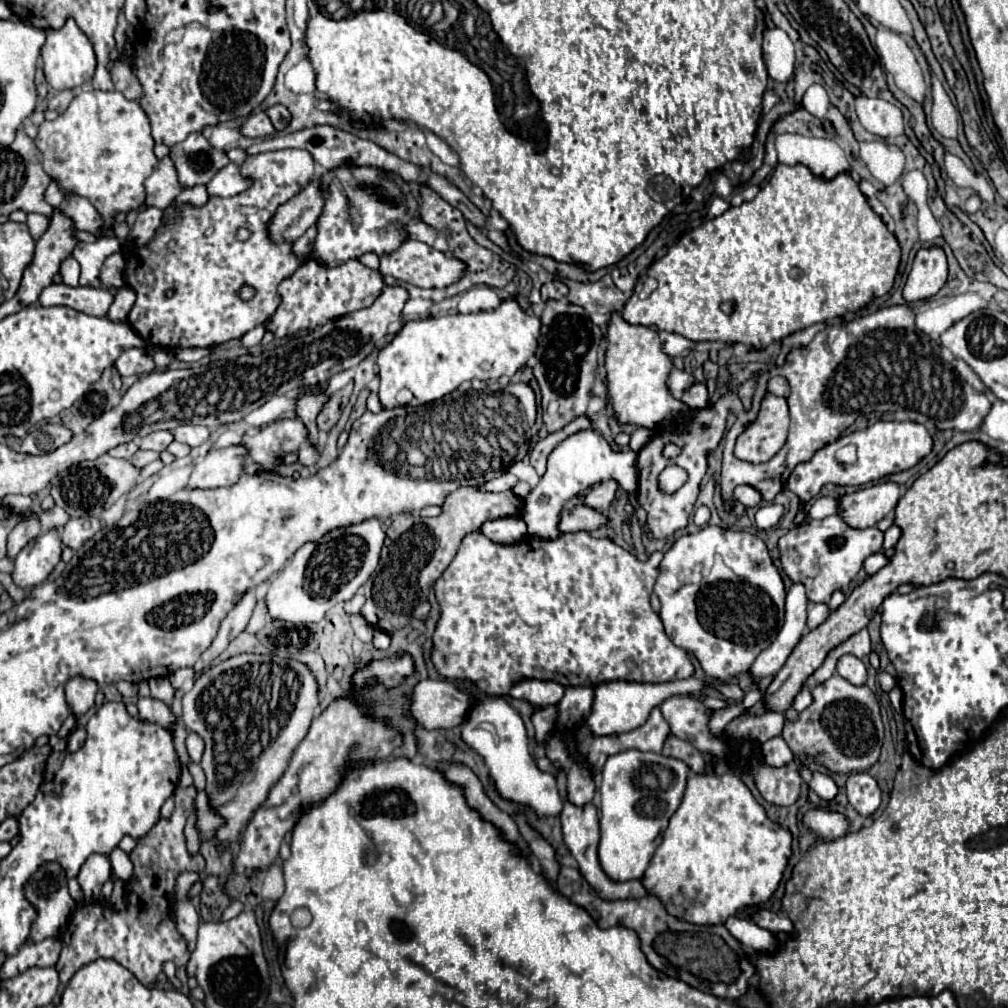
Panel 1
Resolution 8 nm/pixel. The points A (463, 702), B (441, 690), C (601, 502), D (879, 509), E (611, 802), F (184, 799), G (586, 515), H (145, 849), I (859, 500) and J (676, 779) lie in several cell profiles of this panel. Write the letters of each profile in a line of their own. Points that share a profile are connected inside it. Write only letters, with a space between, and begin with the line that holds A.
A B
C
D I
E J
F H
G

